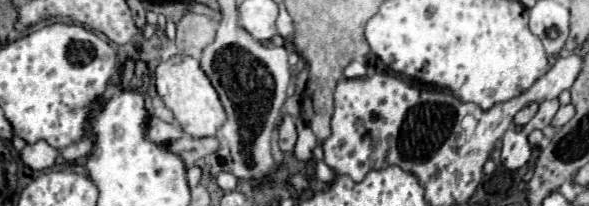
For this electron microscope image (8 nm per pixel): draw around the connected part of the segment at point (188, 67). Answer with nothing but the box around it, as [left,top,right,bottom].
[155,54,225,138]

